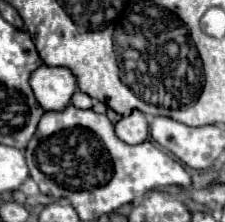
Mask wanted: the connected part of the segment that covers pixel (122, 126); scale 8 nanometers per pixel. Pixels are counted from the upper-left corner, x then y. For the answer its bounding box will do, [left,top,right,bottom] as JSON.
[114,111,148,145]

